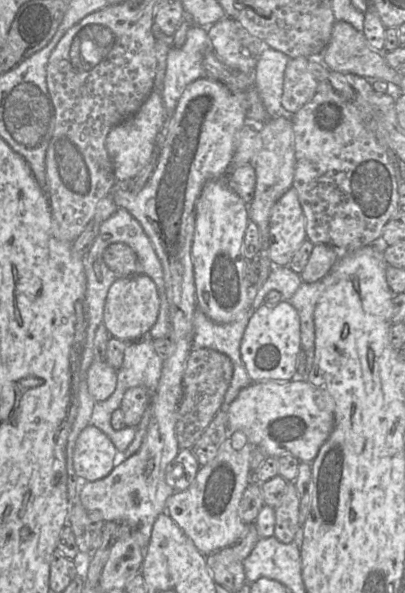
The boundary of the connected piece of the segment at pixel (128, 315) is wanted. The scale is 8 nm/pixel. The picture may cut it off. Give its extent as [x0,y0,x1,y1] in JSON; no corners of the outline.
[102,274,159,343]

